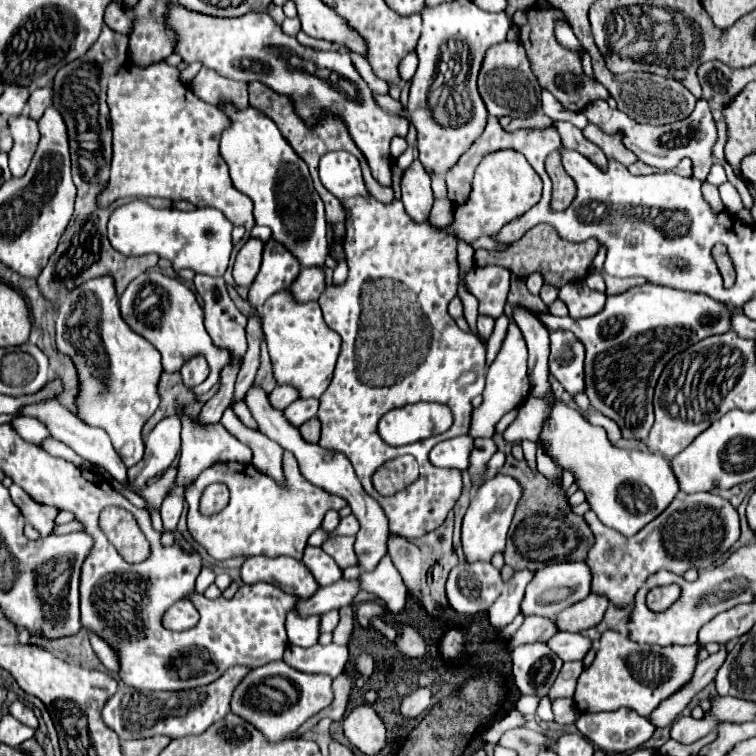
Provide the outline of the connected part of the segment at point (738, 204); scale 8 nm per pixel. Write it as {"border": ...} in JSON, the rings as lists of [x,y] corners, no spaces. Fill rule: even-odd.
{"border":[[[726,182],[726,184],[720,186],[720,196],[722,196],[722,202],[724,202],[724,206],[726,206],[728,212],[738,214],[744,208],[742,200],[740,200],[740,194],[736,192],[736,188],[730,182]]]}

